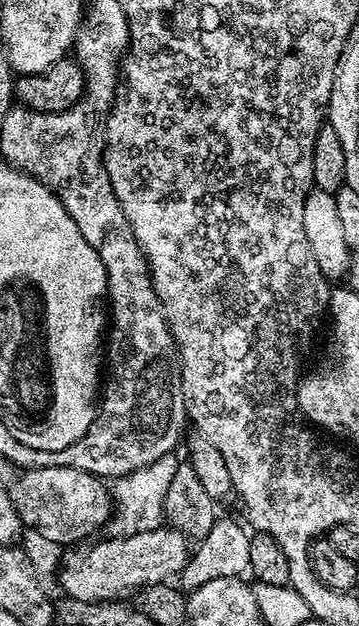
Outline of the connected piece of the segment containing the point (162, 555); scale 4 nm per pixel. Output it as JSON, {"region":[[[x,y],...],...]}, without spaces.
{"region":[[[159,528],[152,532],[140,532],[125,536],[107,537],[107,542],[98,542],[91,550],[81,554],[78,548],[65,551],[62,567],[58,570],[61,593],[68,598],[89,602],[109,602],[121,599],[122,594],[133,595],[143,586],[165,583],[173,576],[181,575],[186,559],[192,553],[191,543],[185,534],[173,528]]]}

